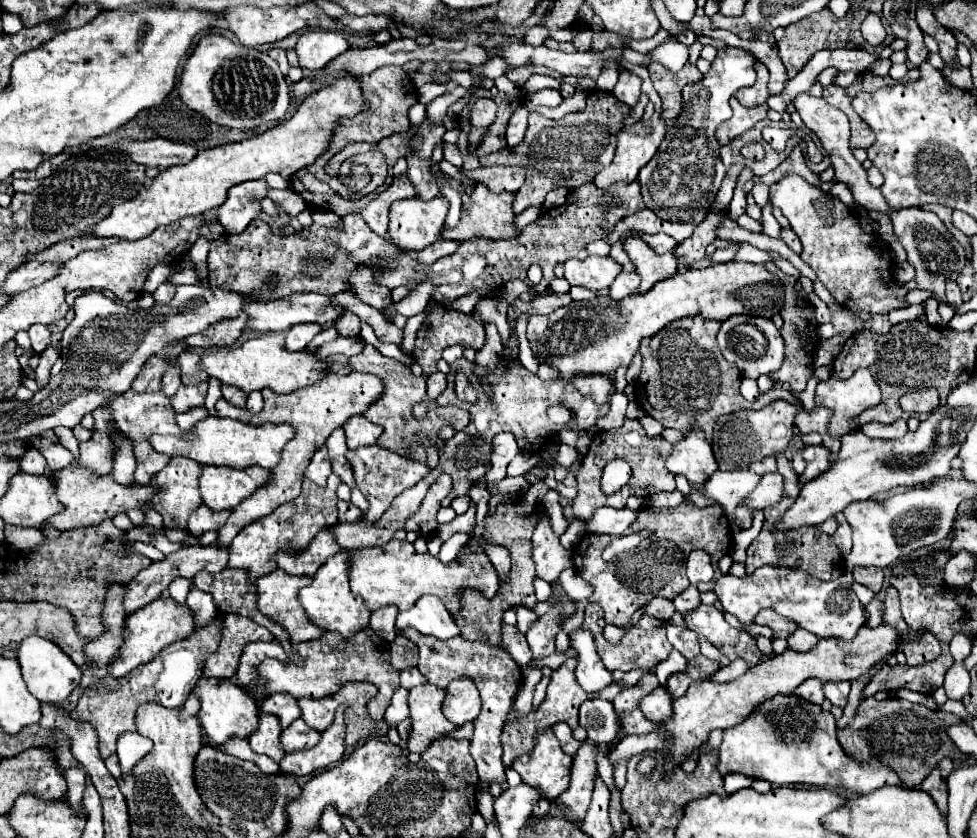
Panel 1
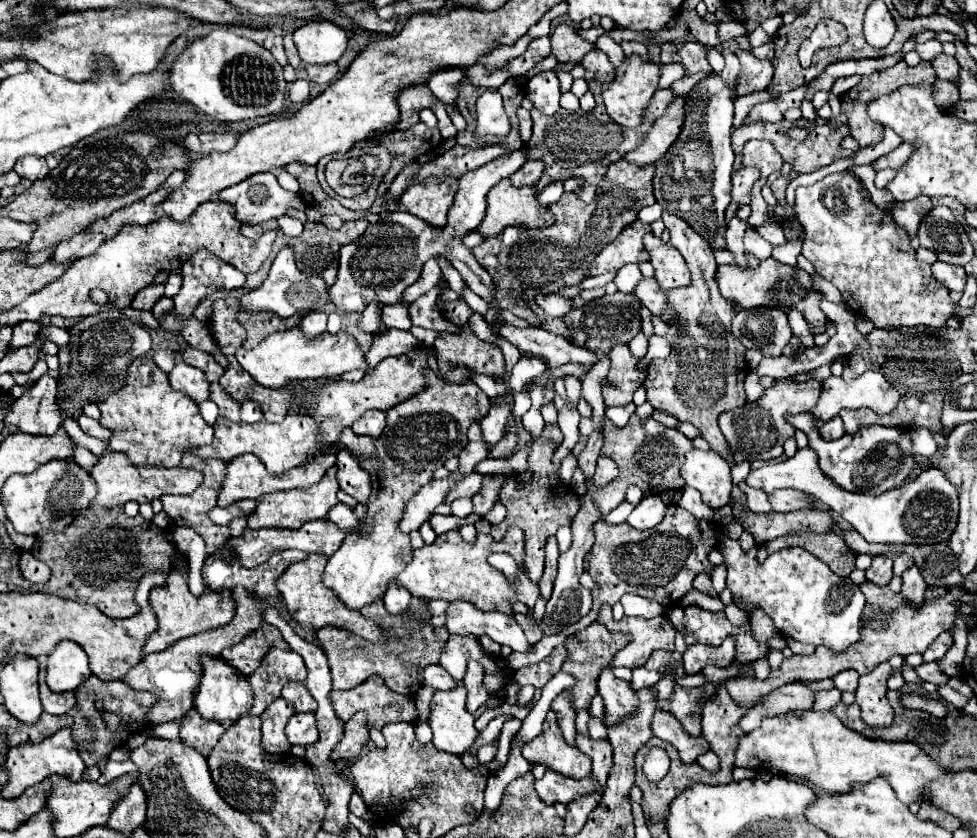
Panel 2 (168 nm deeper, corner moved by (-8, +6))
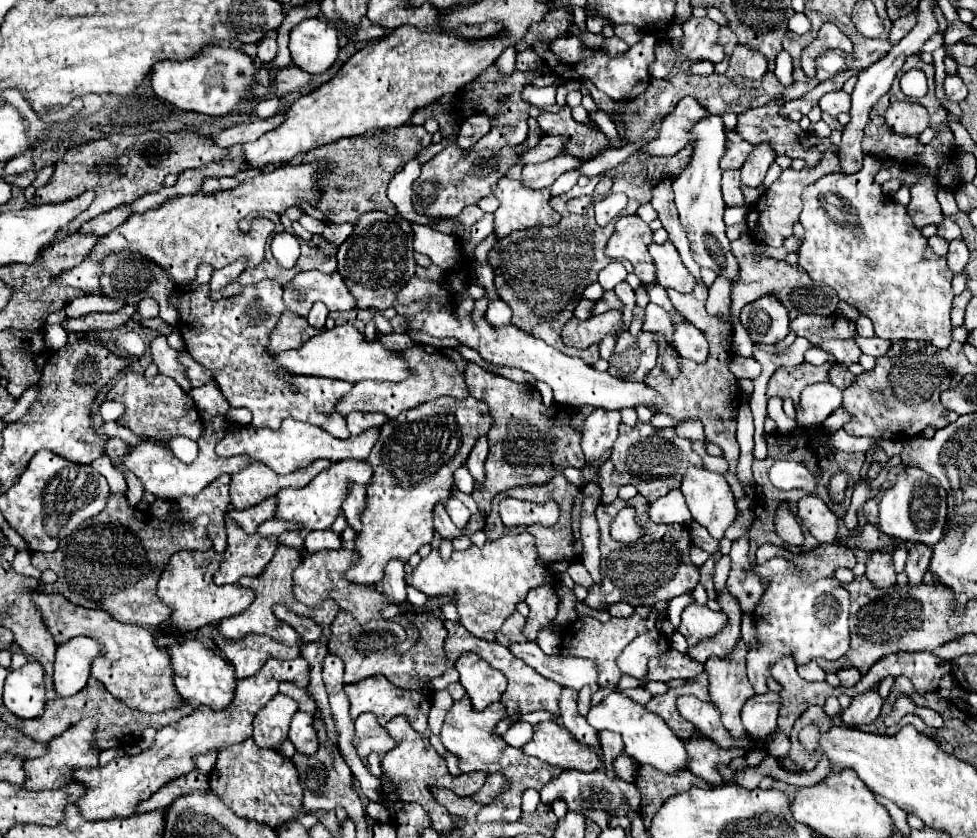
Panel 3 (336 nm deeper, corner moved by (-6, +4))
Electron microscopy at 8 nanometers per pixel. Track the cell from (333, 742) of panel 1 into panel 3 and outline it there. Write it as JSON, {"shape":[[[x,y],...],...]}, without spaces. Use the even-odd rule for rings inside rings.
{"shape":[[[361,714],[355,722],[357,734],[353,736],[353,746],[361,758],[367,758],[371,752],[385,754],[397,746],[397,742],[389,736],[385,726],[379,724],[375,714]]]}

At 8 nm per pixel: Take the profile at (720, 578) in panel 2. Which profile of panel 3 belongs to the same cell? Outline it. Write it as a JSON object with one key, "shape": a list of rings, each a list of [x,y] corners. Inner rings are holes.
{"shape":[[[689,468],[683,482],[681,482],[681,492],[687,500],[689,512],[693,516],[695,522],[699,522],[701,526],[705,526],[709,530],[709,534],[716,539],[724,537],[725,530],[735,522],[737,518],[737,510],[735,510],[735,500],[733,500],[733,492],[729,488],[729,484],[725,482],[725,478],[721,474],[715,474],[707,468]]]}

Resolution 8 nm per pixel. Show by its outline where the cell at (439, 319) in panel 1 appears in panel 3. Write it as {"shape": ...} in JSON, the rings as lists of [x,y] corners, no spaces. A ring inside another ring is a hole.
{"shape":[[[473,362],[467,368],[469,370],[465,370],[465,382],[469,394],[477,400],[483,400],[495,418],[495,424],[487,434],[489,454],[485,460],[485,484],[481,490],[473,492],[479,512],[489,514],[491,500],[499,492],[505,492],[519,484],[541,486],[549,482],[553,474],[561,474],[567,466],[585,466],[585,454],[581,452],[579,444],[579,430],[575,430],[571,424],[571,418],[575,414],[573,408],[557,406],[557,402],[545,408],[535,386],[505,380],[503,376],[491,374]]]}

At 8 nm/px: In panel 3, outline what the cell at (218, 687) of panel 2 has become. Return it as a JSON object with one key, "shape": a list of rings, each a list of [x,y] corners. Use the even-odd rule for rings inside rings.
{"shape":[[[161,632],[157,636],[157,644],[167,650],[175,672],[175,688],[187,702],[203,704],[213,710],[223,710],[231,704],[235,692],[235,676],[233,676],[235,670],[227,660],[223,660],[213,650],[205,648],[201,640],[185,638],[179,642],[179,638],[173,638],[173,634],[169,632]]]}

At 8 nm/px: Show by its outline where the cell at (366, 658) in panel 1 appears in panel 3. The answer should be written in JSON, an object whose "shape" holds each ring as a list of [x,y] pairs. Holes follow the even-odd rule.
{"shape":[[[389,606],[383,610],[383,618],[367,622],[365,626],[357,624],[349,614],[345,614],[343,610],[337,614],[333,626],[331,626],[331,640],[329,640],[329,650],[333,654],[337,654],[343,662],[345,662],[345,684],[349,682],[359,682],[365,680],[369,676],[375,674],[383,674],[389,682],[393,682],[399,688],[405,690],[419,690],[423,694],[431,694],[433,686],[431,680],[441,676],[447,670],[447,658],[445,658],[445,650],[443,650],[443,642],[445,642],[445,628],[443,628],[443,620],[437,618],[433,612],[429,614],[421,614],[415,620],[415,626],[419,628],[419,640],[417,644],[405,652],[405,654],[397,654],[395,646],[403,640],[403,628],[397,622],[389,622],[387,618],[393,618],[399,614],[399,608]],[[343,622],[351,622],[351,628],[341,628]]]}

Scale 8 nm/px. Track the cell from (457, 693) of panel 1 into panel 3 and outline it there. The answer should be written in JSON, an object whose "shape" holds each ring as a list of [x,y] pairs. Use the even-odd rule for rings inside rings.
{"shape":[[[465,652],[455,662],[455,668],[461,674],[461,684],[475,710],[485,710],[489,704],[501,700],[501,694],[507,688],[507,678],[499,670],[493,670],[483,658],[473,652]]]}

